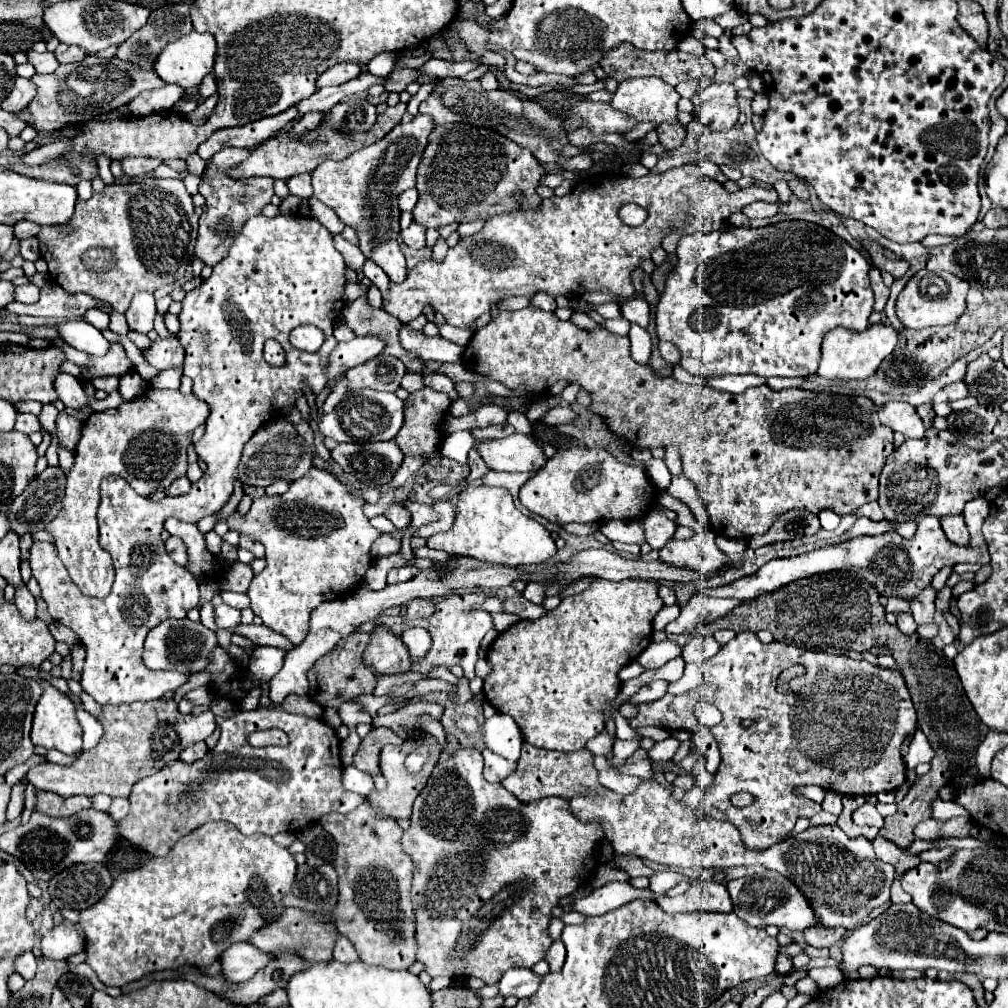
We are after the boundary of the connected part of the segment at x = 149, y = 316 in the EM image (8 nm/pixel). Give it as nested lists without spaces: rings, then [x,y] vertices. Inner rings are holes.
[[[142,291],[142,293],[134,295],[132,305],[130,305],[130,309],[126,311],[126,321],[128,321],[128,327],[130,327],[132,331],[148,333],[148,331],[152,331],[154,315],[156,315],[154,295]]]

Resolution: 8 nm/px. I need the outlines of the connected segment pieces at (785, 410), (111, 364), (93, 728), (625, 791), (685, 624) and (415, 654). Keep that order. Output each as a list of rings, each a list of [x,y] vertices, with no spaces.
[[[524,307],[520,311],[508,313],[508,311],[500,311],[500,315],[496,319],[492,319],[486,327],[474,331],[470,343],[466,345],[464,353],[462,353],[462,365],[474,373],[480,375],[488,375],[496,381],[500,381],[502,385],[506,385],[508,389],[518,389],[524,387],[524,397],[530,399],[540,399],[548,393],[548,389],[558,383],[558,381],[568,381],[572,385],[578,385],[582,391],[590,393],[590,411],[596,413],[606,427],[616,433],[618,437],[630,441],[634,445],[634,449],[654,449],[654,447],[670,447],[674,445],[680,453],[682,459],[682,467],[684,467],[684,475],[696,485],[700,501],[704,503],[708,515],[710,515],[710,525],[712,531],[716,535],[724,535],[730,539],[744,539],[744,537],[752,537],[752,535],[762,535],[770,529],[770,525],[774,523],[774,519],[778,519],[782,513],[790,511],[790,509],[802,509],[802,511],[810,511],[810,513],[820,513],[824,509],[830,509],[838,515],[850,515],[856,513],[862,505],[876,501],[878,499],[878,475],[888,459],[888,455],[894,451],[892,445],[892,431],[888,427],[882,427],[882,423],[878,421],[878,411],[876,405],[868,399],[868,397],[846,397],[846,395],[836,395],[836,393],[816,393],[816,391],[806,391],[806,389],[782,389],[782,391],[772,391],[768,385],[762,387],[752,387],[746,389],[744,393],[732,395],[726,391],[716,391],[712,387],[692,387],[692,385],[680,385],[676,383],[672,377],[660,377],[654,373],[654,369],[650,365],[640,365],[636,361],[632,361],[630,357],[630,341],[628,337],[620,337],[620,335],[612,335],[610,331],[606,331],[604,327],[586,331],[576,327],[572,321],[556,321],[554,313],[546,313],[534,307]]]
[[[112,345],[104,357],[92,357],[90,369],[82,371],[82,375],[84,379],[96,379],[96,377],[106,377],[106,375],[122,377],[130,369],[132,369],[132,363],[126,357],[122,345]]]
[[[82,707],[76,709],[76,715],[78,715],[78,721],[84,729],[84,749],[92,749],[98,745],[104,729],[100,725],[100,721],[96,717],[92,717],[90,713],[86,713]]]
[[[614,769],[610,771],[600,771],[600,783],[620,795],[630,795],[630,791],[634,793],[636,787],[640,785],[640,777],[630,777],[630,775],[622,775]]]
[[[694,595],[680,611],[680,617],[672,623],[668,623],[666,631],[676,635],[688,635],[698,625],[714,623],[716,619],[728,615],[732,609],[742,605],[740,599],[716,599],[708,595]]]
[[[416,627],[416,629],[406,629],[404,635],[402,635],[402,641],[404,641],[404,645],[408,647],[408,653],[410,653],[412,661],[422,659],[422,657],[430,651],[430,647],[432,647],[430,633],[428,633],[426,629],[420,629],[420,627]]]

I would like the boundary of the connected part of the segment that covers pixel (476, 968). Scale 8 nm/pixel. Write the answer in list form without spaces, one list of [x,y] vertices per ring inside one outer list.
[[[466,747],[456,749],[454,755],[450,755],[446,761],[436,763],[432,777],[428,779],[426,787],[416,797],[412,817],[412,825],[402,835],[402,849],[410,855],[414,863],[414,881],[412,881],[412,907],[416,917],[416,961],[420,961],[430,977],[446,975],[446,977],[478,977],[484,983],[498,983],[498,979],[512,967],[534,967],[538,961],[544,959],[548,947],[552,945],[552,939],[548,935],[548,925],[552,919],[552,909],[558,905],[558,901],[570,893],[576,891],[580,881],[588,879],[597,866],[597,857],[594,852],[596,841],[604,837],[602,827],[594,823],[584,823],[578,817],[572,815],[568,801],[560,797],[546,797],[542,801],[522,803],[518,801],[510,791],[506,791],[500,783],[488,783],[482,777],[482,755],[480,751],[472,751]]]

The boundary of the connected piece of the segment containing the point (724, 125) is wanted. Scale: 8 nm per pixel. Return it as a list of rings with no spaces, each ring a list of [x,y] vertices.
[[[712,83],[691,98],[694,116],[712,131],[728,131],[738,121],[738,101],[732,83]]]

